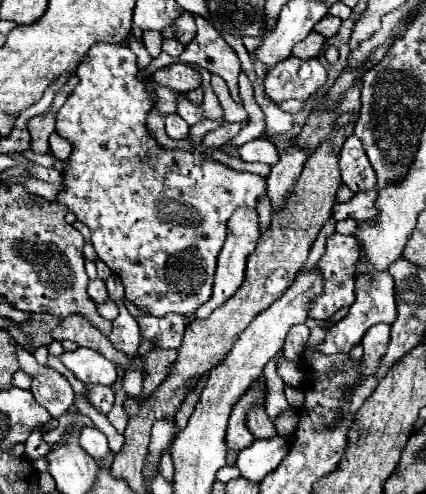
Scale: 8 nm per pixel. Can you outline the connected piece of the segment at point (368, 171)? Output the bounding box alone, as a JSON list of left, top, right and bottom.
[339,135,375,193]

